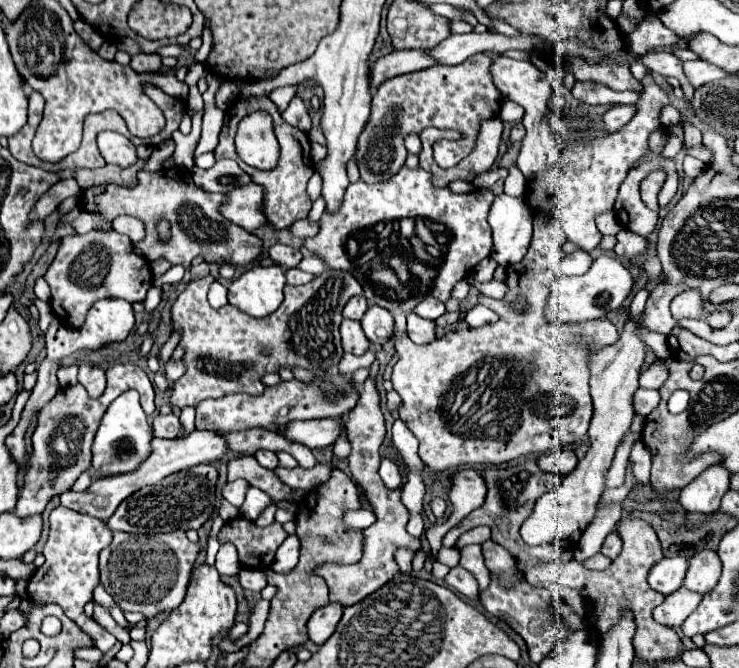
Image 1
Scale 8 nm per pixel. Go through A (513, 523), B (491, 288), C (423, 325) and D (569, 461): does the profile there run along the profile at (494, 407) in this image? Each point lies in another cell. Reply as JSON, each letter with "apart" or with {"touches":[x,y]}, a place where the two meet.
{"A":{"touches":[492,465]},"B":{"touches":[506,289]},"C":{"touches":[418,343]},"D":{"touches":[550,449]}}

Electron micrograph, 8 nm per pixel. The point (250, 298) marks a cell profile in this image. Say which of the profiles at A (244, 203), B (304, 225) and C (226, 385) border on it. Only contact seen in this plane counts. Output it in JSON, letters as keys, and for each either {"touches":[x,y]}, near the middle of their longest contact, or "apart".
{"A":"apart","B":"apart","C":{"touches":[259,317]}}

